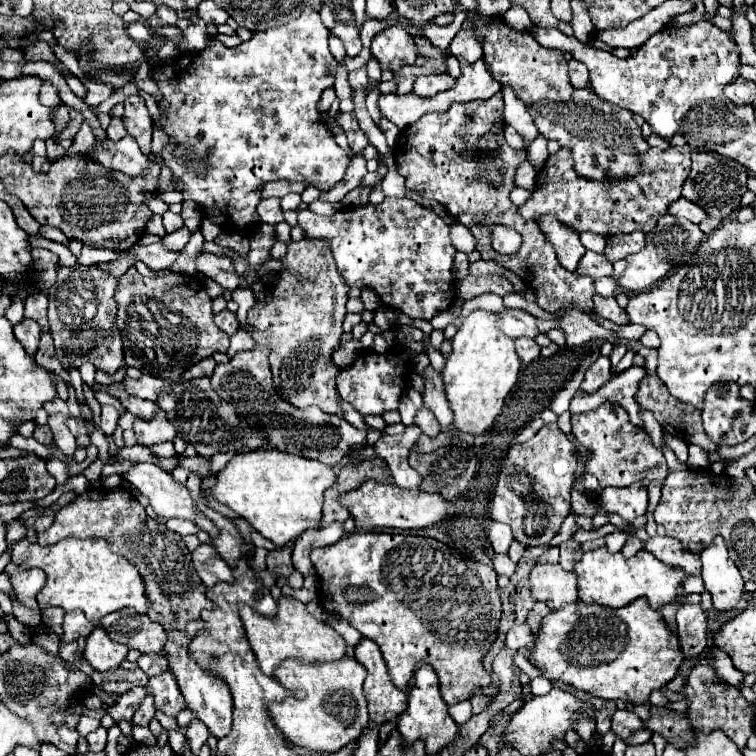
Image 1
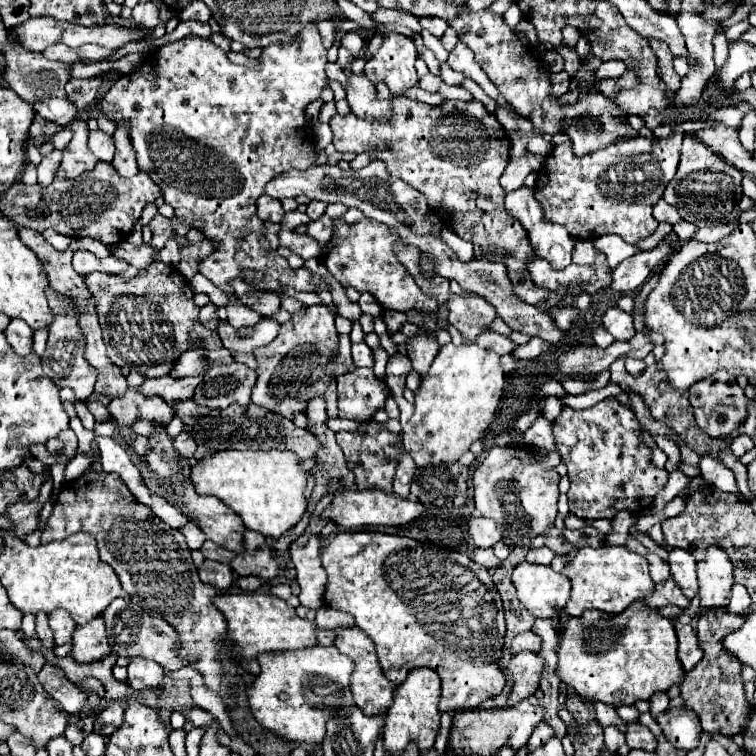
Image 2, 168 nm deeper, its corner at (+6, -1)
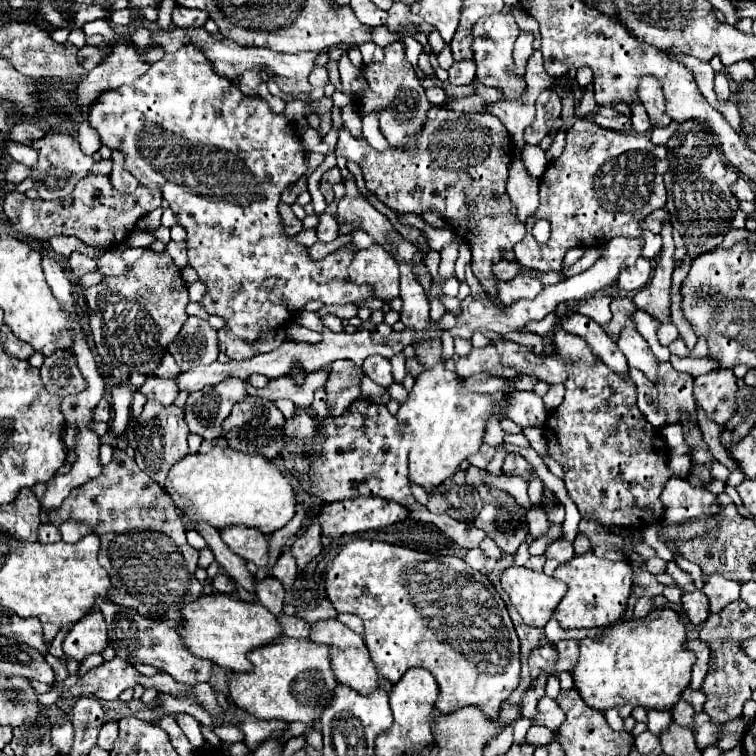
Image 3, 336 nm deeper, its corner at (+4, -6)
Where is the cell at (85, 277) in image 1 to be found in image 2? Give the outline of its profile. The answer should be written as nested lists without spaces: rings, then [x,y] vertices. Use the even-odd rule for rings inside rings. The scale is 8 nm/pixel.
[[[46,289],[46,297],[50,303],[50,311],[54,315],[50,327],[48,327],[48,345],[46,351],[42,355],[42,367],[44,373],[54,381],[54,385],[58,387],[70,387],[76,395],[76,399],[86,401],[86,397],[92,395],[98,371],[84,359],[84,351],[86,351],[86,337],[82,335],[80,329],[80,321],[78,321],[78,309],[74,309],[74,303],[68,295],[62,295],[54,289]]]

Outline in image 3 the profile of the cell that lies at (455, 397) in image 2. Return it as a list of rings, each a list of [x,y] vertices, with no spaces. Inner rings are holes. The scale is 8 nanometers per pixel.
[[[436,364],[434,368],[422,372],[416,378],[414,388],[396,412],[398,428],[404,438],[410,440],[408,468],[412,484],[418,484],[426,492],[430,492],[432,488],[440,486],[446,478],[454,476],[462,460],[478,452],[484,438],[484,428],[492,400],[494,398],[488,394],[476,394],[460,386],[458,376],[450,374],[444,364]]]

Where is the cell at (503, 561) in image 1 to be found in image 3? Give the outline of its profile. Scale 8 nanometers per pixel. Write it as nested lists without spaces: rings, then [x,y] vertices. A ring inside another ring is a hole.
[[[472,548],[472,550],[468,550],[468,554],[464,556],[464,562],[468,564],[468,566],[472,566],[474,570],[484,570],[484,562],[486,562],[486,554],[480,550],[480,548]]]

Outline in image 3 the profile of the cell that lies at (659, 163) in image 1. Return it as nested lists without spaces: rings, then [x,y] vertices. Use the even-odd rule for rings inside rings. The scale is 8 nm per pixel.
[[[578,120],[568,132],[566,132],[566,146],[558,160],[550,162],[546,172],[540,176],[540,206],[536,214],[532,214],[526,220],[526,238],[514,246],[516,260],[530,270],[538,272],[550,272],[550,270],[562,270],[564,254],[570,248],[592,248],[592,246],[604,246],[608,240],[616,236],[626,238],[644,238],[644,258],[654,258],[660,254],[662,240],[660,236],[646,232],[640,228],[640,220],[646,218],[650,212],[664,208],[666,204],[666,190],[664,190],[664,174],[668,170],[666,160],[666,146],[656,146],[650,142],[648,136],[636,136],[636,132],[612,132],[596,126],[590,120]],[[536,220],[548,220],[550,222],[550,240],[546,244],[538,244],[532,236],[532,226]]]

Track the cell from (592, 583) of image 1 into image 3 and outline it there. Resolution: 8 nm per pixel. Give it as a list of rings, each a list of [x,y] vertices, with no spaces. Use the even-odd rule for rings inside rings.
[[[586,552],[586,554],[574,556],[566,564],[560,564],[552,576],[556,580],[566,582],[568,586],[566,596],[560,600],[554,612],[554,618],[564,630],[614,624],[626,610],[626,602],[632,588],[632,568],[628,562],[612,562],[612,560],[594,556],[594,552]]]

